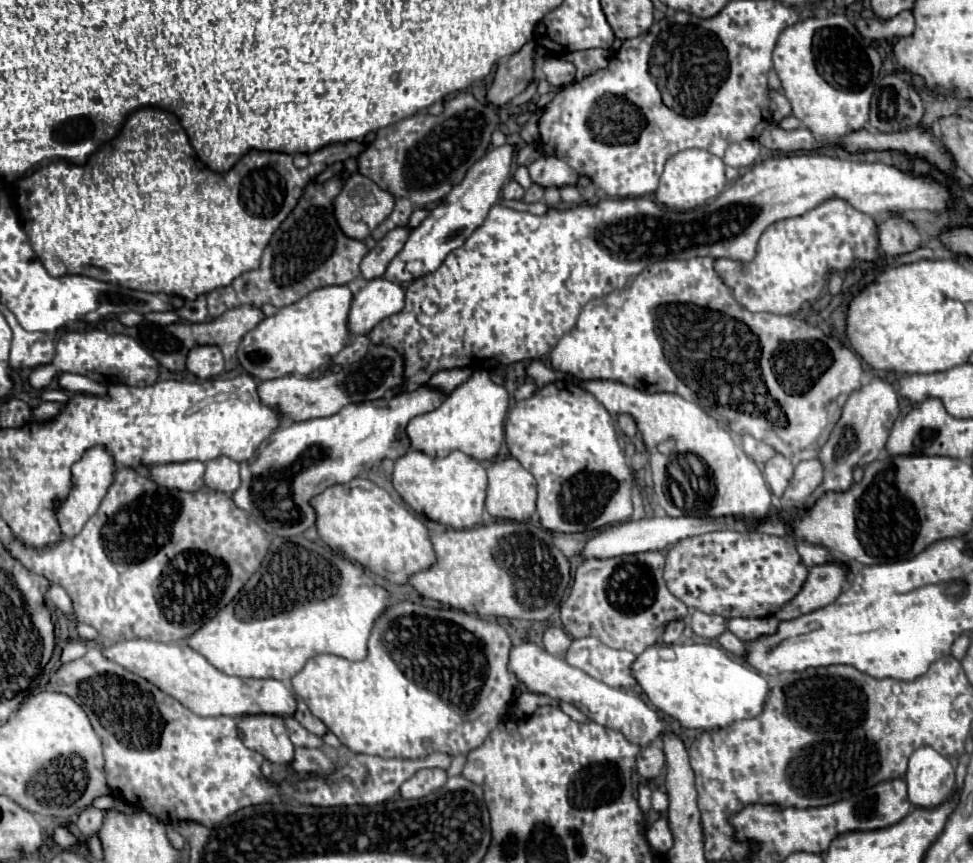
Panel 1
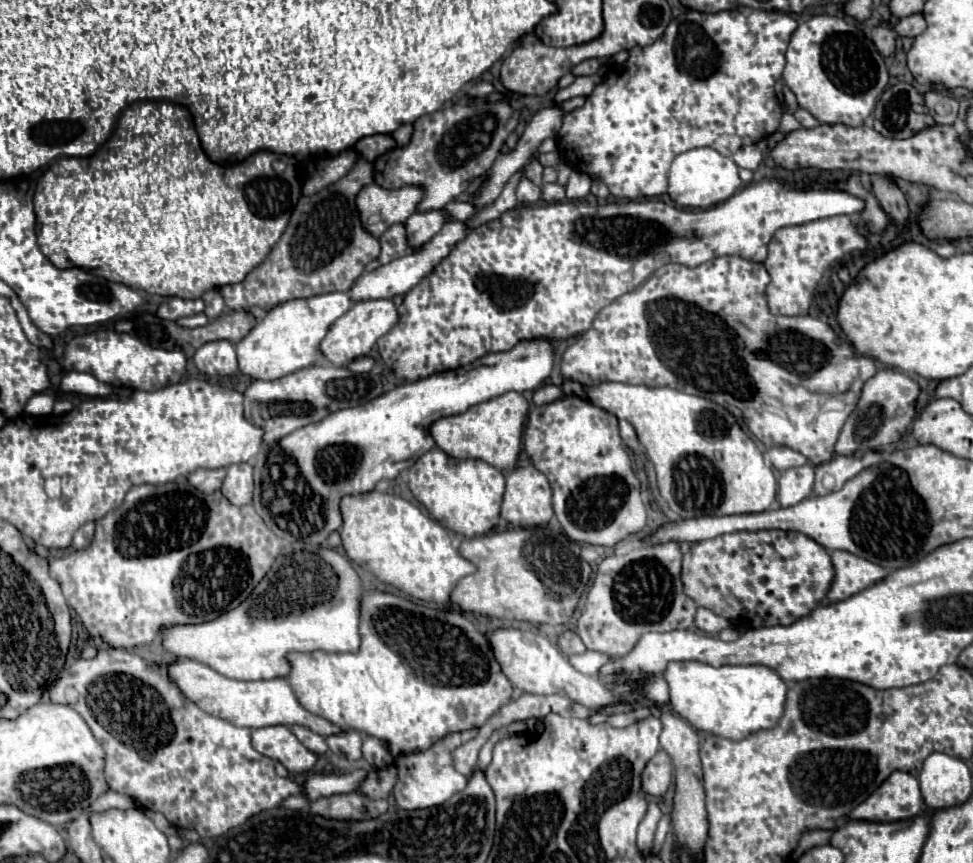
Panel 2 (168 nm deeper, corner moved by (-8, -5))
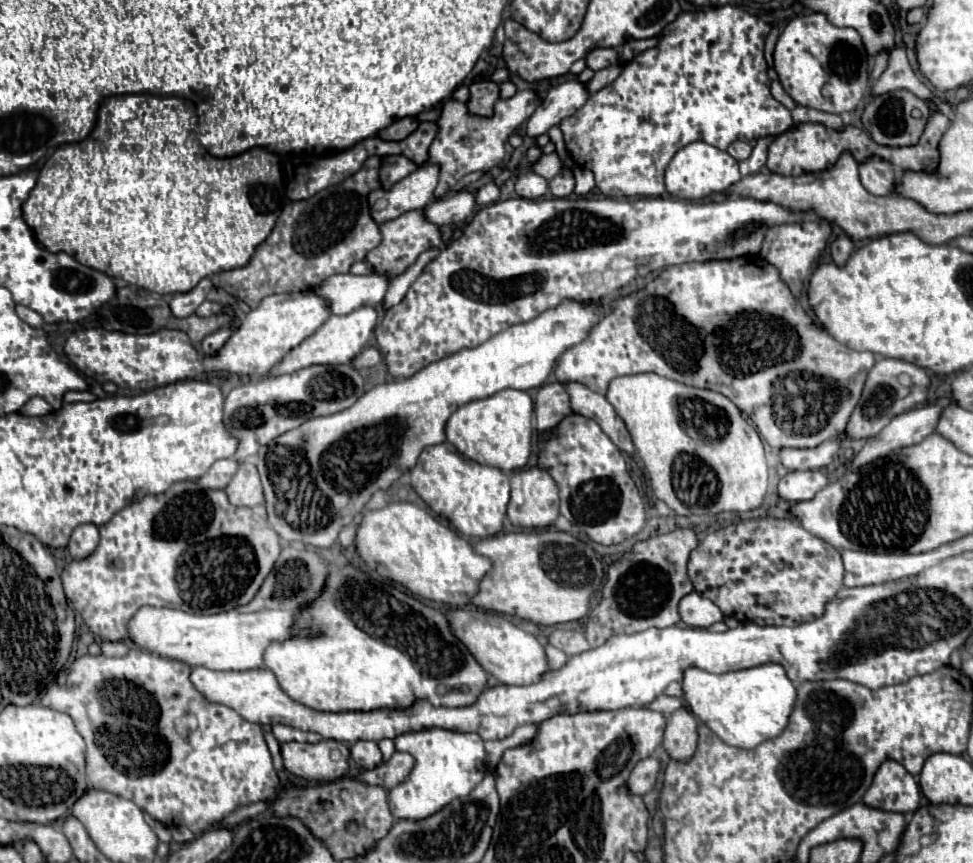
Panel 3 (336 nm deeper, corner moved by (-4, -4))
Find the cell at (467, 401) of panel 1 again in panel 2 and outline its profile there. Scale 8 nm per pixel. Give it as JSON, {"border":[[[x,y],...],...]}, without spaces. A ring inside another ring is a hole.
{"border":[[[506,392],[488,402],[470,406],[462,414],[432,422],[430,436],[434,438],[436,446],[450,458],[478,458],[498,470],[512,470],[520,452],[526,414],[528,414],[526,398],[518,392]]]}

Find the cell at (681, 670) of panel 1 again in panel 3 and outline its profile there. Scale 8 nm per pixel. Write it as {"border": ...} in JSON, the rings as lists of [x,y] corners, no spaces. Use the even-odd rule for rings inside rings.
{"border":[[[766,663],[724,675],[706,673],[692,667],[682,679],[688,707],[704,725],[708,725],[724,743],[740,749],[754,749],[762,741],[778,737],[796,703],[796,687],[786,677],[780,663]]]}

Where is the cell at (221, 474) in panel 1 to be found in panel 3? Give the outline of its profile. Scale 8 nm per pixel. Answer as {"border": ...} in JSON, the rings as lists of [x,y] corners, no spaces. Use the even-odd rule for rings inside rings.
{"border":[[[240,463],[240,469],[236,471],[230,485],[224,489],[230,503],[244,505],[244,507],[256,507],[264,503],[264,489],[260,483],[260,475],[254,465]]]}

